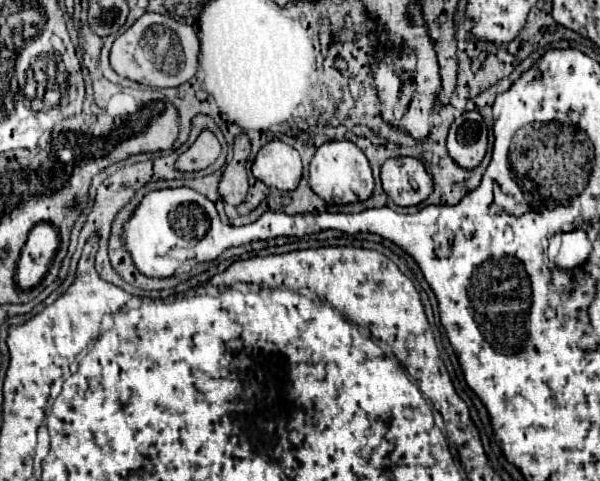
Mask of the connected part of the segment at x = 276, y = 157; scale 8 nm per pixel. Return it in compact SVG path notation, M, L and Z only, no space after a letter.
M273 139L255 155L251 173L267 187L293 191L297 187L297 179L301 179L301 157L291 145Z

